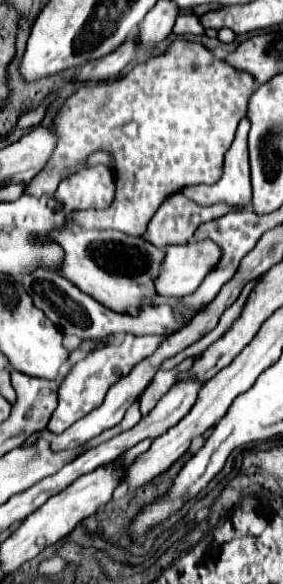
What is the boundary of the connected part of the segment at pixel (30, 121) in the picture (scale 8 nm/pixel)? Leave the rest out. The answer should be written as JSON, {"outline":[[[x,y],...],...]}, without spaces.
{"outline":[[[36,108],[36,110],[32,110],[32,112],[26,112],[26,114],[22,114],[20,120],[18,120],[18,128],[26,130],[26,128],[38,126],[40,120],[42,120],[42,116],[44,116],[44,108]]]}

